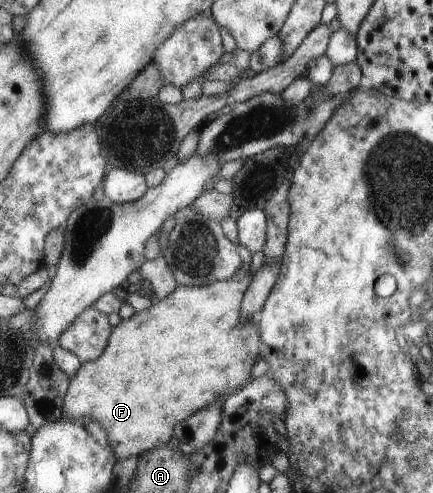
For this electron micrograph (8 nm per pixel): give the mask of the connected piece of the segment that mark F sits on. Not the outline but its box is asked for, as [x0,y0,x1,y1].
[63,264,261,461]

